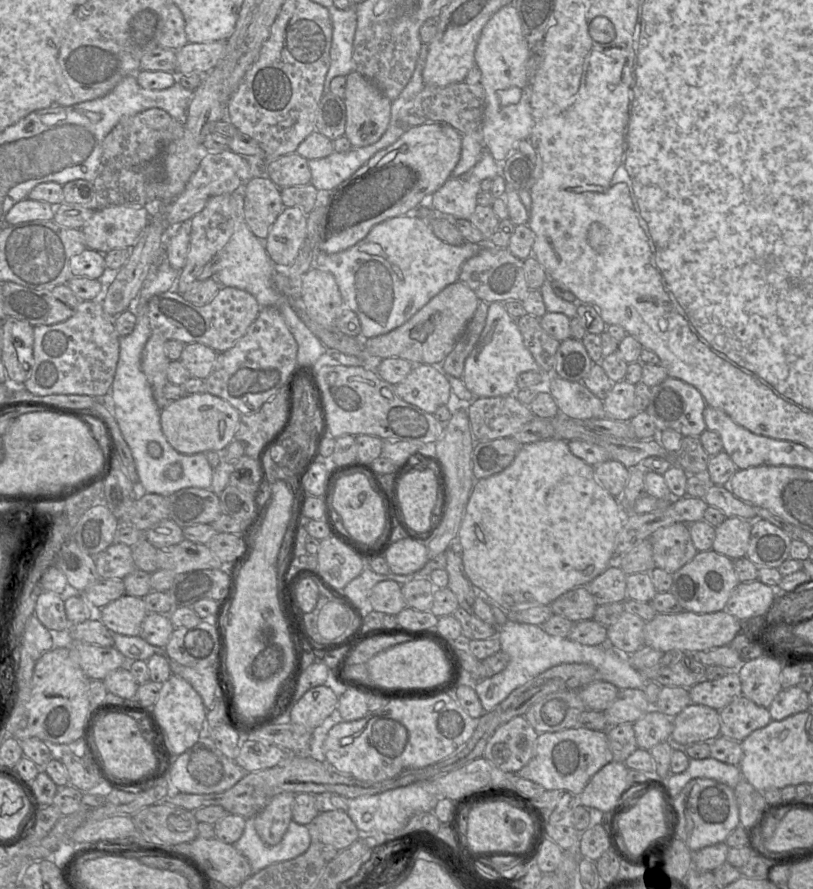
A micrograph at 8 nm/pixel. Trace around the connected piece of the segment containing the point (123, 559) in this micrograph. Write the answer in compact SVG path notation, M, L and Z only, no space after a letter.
M113 543L94 556L100 578L121 578L136 569L132 548L123 543Z

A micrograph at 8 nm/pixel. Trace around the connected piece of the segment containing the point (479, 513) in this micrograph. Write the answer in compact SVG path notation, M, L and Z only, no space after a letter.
M552 438L523 445L512 463L503 471L475 481L458 531L457 542L464 570L471 584L484 590L507 614L509 610L550 605L567 591L587 586L615 561L615 542L623 523L624 513L619 499L601 486L595 477L594 467L575 456L566 441Z

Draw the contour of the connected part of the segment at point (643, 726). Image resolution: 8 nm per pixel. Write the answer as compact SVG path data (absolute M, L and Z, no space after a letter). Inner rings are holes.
M651 708L639 720L633 723L637 747L650 751L663 741L670 741L672 718Z

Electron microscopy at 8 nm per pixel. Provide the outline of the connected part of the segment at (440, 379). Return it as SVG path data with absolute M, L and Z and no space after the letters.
M430 364L414 365L408 376L395 386L396 393L404 401L427 413L434 414L439 407L446 406L449 402L451 386L446 375L444 371Z

